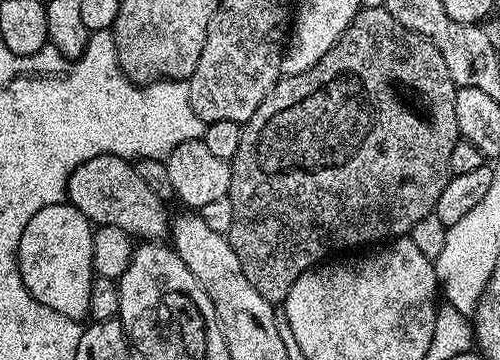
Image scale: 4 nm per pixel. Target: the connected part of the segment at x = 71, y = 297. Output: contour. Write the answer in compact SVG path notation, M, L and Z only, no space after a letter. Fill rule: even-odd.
M64 200L41 208L25 232L21 232L19 245L19 271L25 288L45 308L61 312L80 320L89 315L89 292L95 269L93 268L93 223L76 206Z

